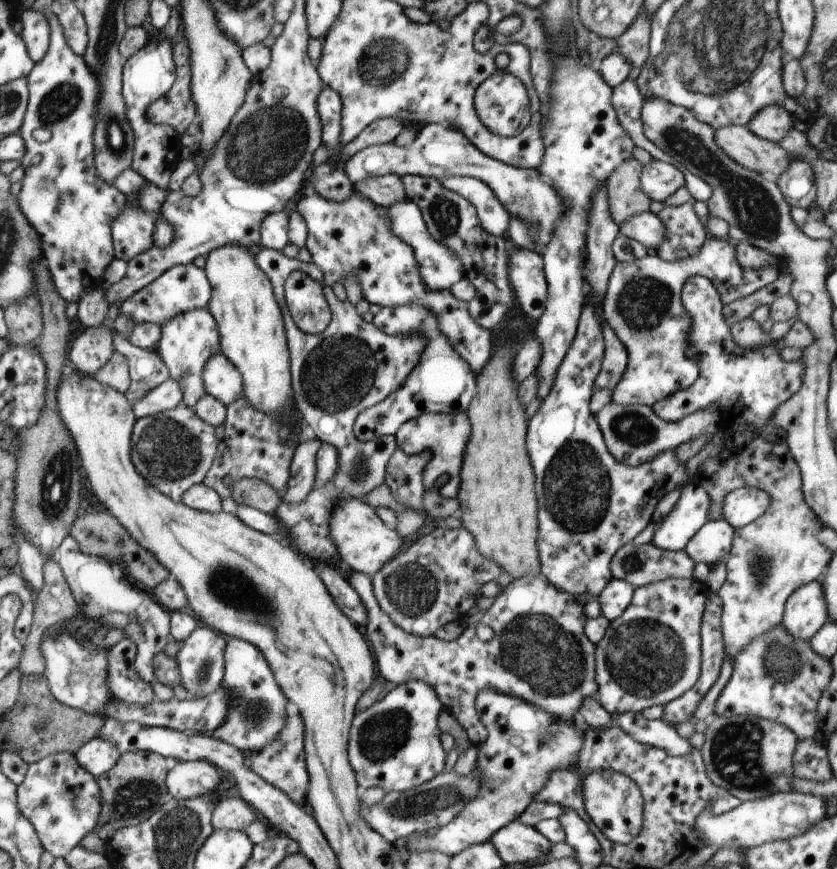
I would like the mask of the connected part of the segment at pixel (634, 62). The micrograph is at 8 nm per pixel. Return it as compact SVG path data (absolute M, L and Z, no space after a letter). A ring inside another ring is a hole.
M639 14L637 20L619 36L617 52L623 54L633 68L641 68L649 56L649 34L651 34L651 20L645 14Z

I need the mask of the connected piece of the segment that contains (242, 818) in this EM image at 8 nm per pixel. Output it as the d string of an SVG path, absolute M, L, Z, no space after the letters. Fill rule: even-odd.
M221 798L215 800L215 808L211 814L213 830L229 830L229 832L245 832L249 824L259 818L255 808L251 808L243 798Z

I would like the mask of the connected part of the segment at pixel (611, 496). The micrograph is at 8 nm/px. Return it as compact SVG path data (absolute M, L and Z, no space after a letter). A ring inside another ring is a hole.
M585 292L585 306L579 318L575 340L571 342L571 348L563 356L563 362L559 364L551 392L541 402L539 410L533 414L527 426L527 452L531 458L531 466L535 472L535 494L537 494L537 522L539 522L539 536L537 536L537 556L541 564L541 576L547 578L549 584L555 588L569 592L573 596L579 594L591 594L599 596L605 586L613 580L611 574L611 558L615 552L631 544L639 532L645 530L645 526L653 520L655 508L663 496L671 490L681 490L685 484L685 464L679 464L675 460L673 450L663 452L655 460L641 464L637 468L623 466L617 462L611 452L605 446L603 434L595 422L595 418L589 414L589 398L593 396L593 384L601 370L603 360L603 336L599 318L591 304L587 304L587 292Z

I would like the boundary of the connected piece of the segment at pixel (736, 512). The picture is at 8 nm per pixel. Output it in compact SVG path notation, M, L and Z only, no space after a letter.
M737 488L721 500L721 518L733 528L743 528L763 516L769 506L767 492L759 488Z

